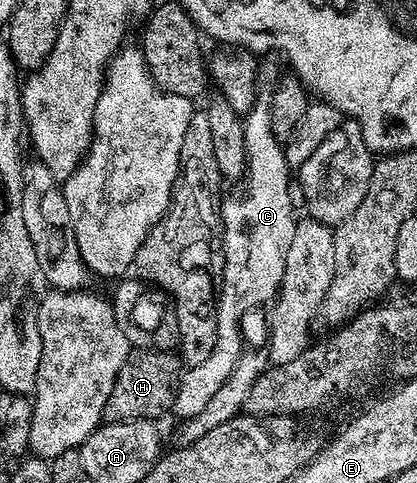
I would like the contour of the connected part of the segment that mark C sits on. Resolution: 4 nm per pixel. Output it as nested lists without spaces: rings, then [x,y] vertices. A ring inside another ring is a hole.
[[[258,105],[252,107],[249,112],[244,116],[243,119],[245,125],[245,141],[247,143],[247,170],[243,180],[243,186],[245,186],[245,195],[237,195],[234,199],[229,199],[220,204],[221,208],[221,252],[225,258],[225,264],[221,270],[221,285],[219,288],[219,294],[217,296],[217,324],[215,325],[215,347],[211,349],[211,357],[207,357],[207,361],[203,361],[203,365],[195,365],[194,367],[185,367],[184,370],[180,372],[177,376],[177,392],[173,398],[173,409],[172,414],[174,416],[178,415],[178,420],[187,420],[189,418],[195,417],[197,413],[203,412],[206,408],[207,403],[211,399],[213,393],[218,392],[219,388],[228,377],[231,376],[232,370],[235,369],[236,361],[241,358],[243,354],[243,348],[241,348],[241,318],[248,313],[252,307],[257,307],[260,303],[268,304],[270,301],[276,299],[277,290],[281,287],[281,282],[283,281],[283,271],[287,269],[287,251],[291,249],[291,237],[295,237],[295,225],[297,224],[297,219],[295,214],[293,215],[293,199],[289,196],[289,179],[291,183],[291,168],[287,165],[285,160],[285,148],[283,146],[282,140],[276,139],[271,131],[271,113],[269,112],[268,106]]]

